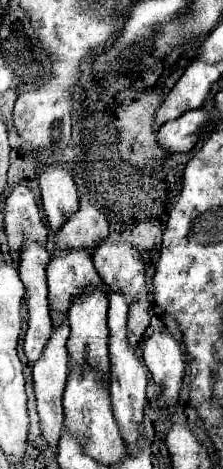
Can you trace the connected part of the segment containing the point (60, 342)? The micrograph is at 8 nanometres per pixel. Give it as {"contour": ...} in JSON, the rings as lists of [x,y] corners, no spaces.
{"contour":[[[65,322],[63,326],[55,328],[45,350],[43,350],[43,358],[33,366],[33,382],[35,382],[35,396],[37,396],[37,412],[41,418],[41,432],[43,438],[47,440],[51,450],[57,450],[57,442],[63,434],[63,390],[65,390],[65,382],[67,382],[67,374],[69,374],[69,356],[67,356],[67,338],[69,338],[69,324]]]}

